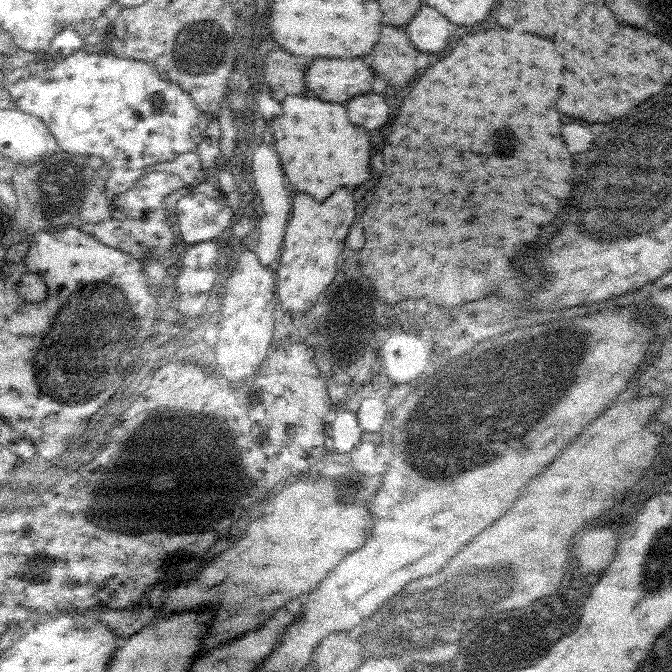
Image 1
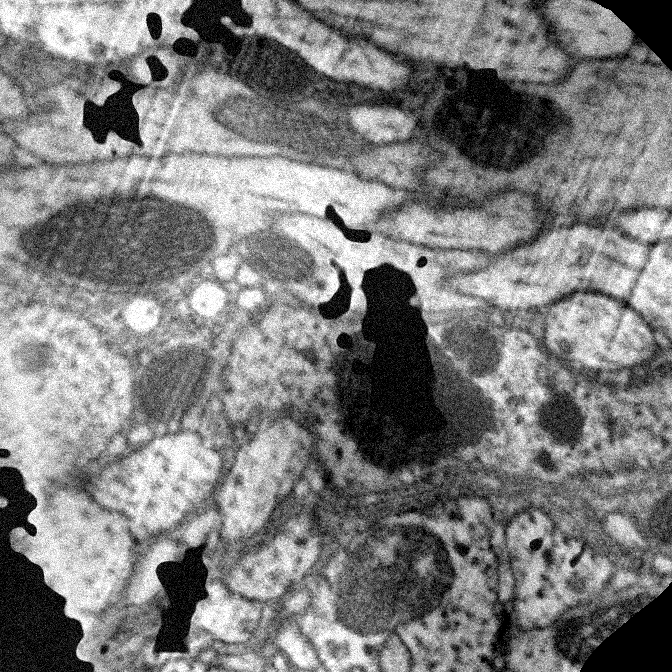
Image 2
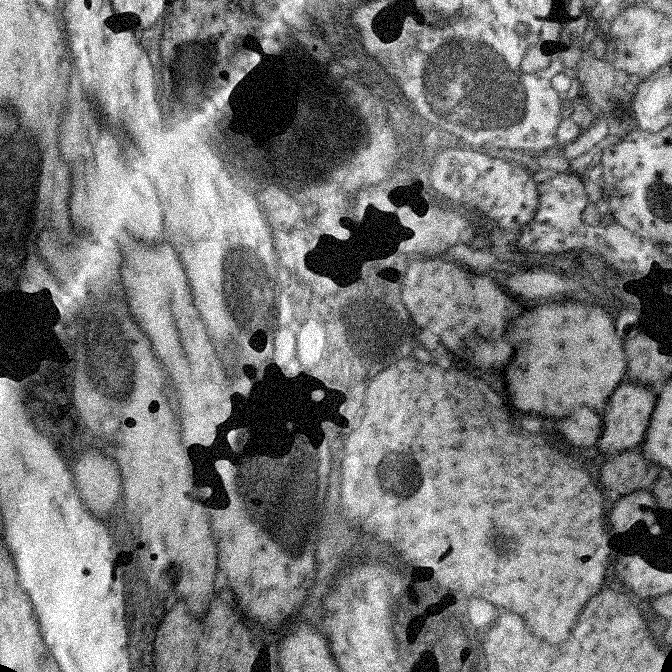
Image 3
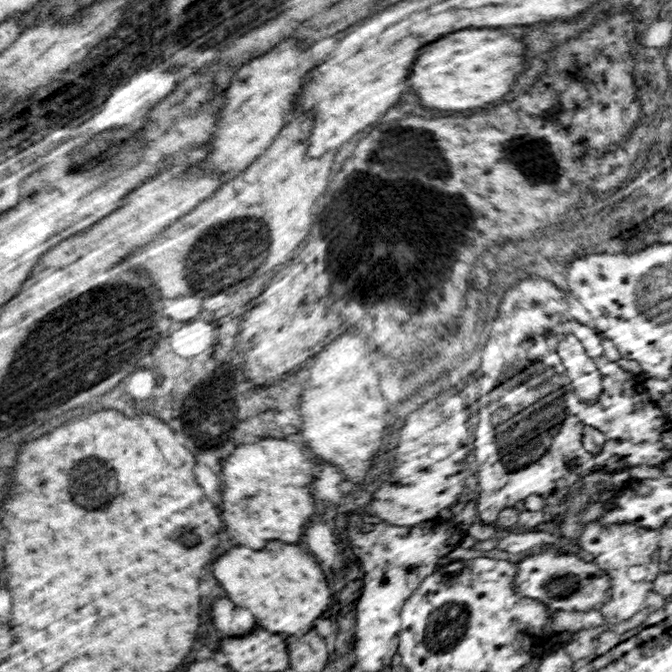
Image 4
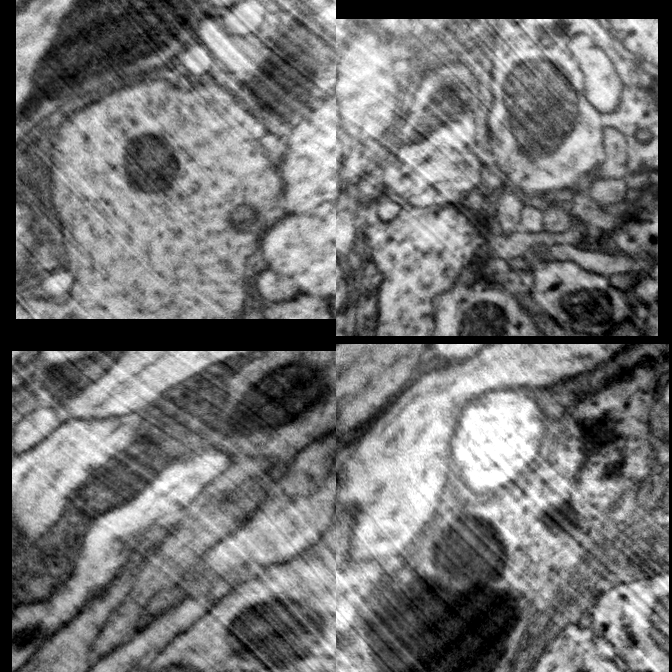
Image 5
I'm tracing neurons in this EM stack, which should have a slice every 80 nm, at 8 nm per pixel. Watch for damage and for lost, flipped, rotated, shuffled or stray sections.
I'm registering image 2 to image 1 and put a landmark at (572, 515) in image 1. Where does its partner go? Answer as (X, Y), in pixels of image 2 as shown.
(151, 105)

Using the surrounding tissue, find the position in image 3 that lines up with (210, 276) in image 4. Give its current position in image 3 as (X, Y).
(267, 320)

